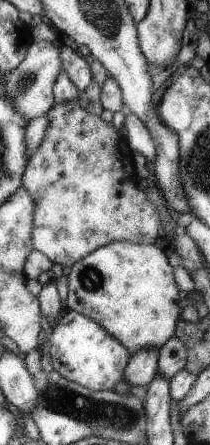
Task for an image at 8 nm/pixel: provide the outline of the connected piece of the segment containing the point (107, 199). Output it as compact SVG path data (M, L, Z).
M80 99L73 101L65 101L65 103L53 103L53 107L45 113L49 117L49 125L45 131L45 137L41 141L41 145L35 150L29 159L29 165L23 174L22 187L29 191L29 195L35 199L35 215L33 221L32 239L34 249L45 253L53 263L59 263L66 270L78 262L79 259L85 258L92 251L100 247L106 246L108 243L116 241L128 241L139 245L151 245L159 243L159 235L163 235L163 219L159 217L157 207L147 199L146 183L140 179L139 171L136 170L135 153L131 149L130 143L127 143L127 138L120 134L119 127L115 127L115 123L106 122L100 116L93 115L82 107Z

